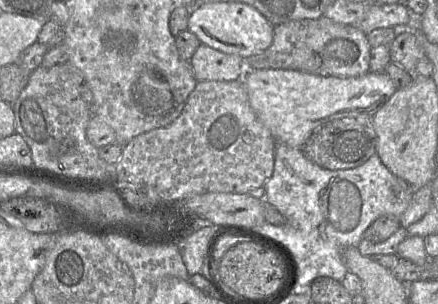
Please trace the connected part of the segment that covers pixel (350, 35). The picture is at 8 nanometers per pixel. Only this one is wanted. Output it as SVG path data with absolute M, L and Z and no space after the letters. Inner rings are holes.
M324 16L294 20L274 26L271 45L245 58L245 69L287 69L321 76L359 77L369 72L371 48L367 34L354 26L337 23Z

